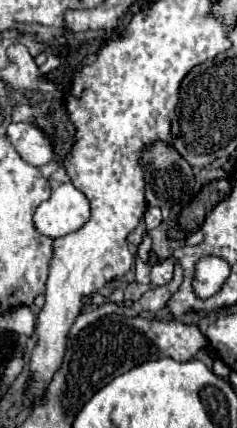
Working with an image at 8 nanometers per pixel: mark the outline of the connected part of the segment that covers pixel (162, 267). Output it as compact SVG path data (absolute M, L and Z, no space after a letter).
M170 256L166 258L164 262L152 266L152 274L150 274L150 280L154 286L164 286L172 280L172 272L174 272L174 266L176 266L176 258Z

